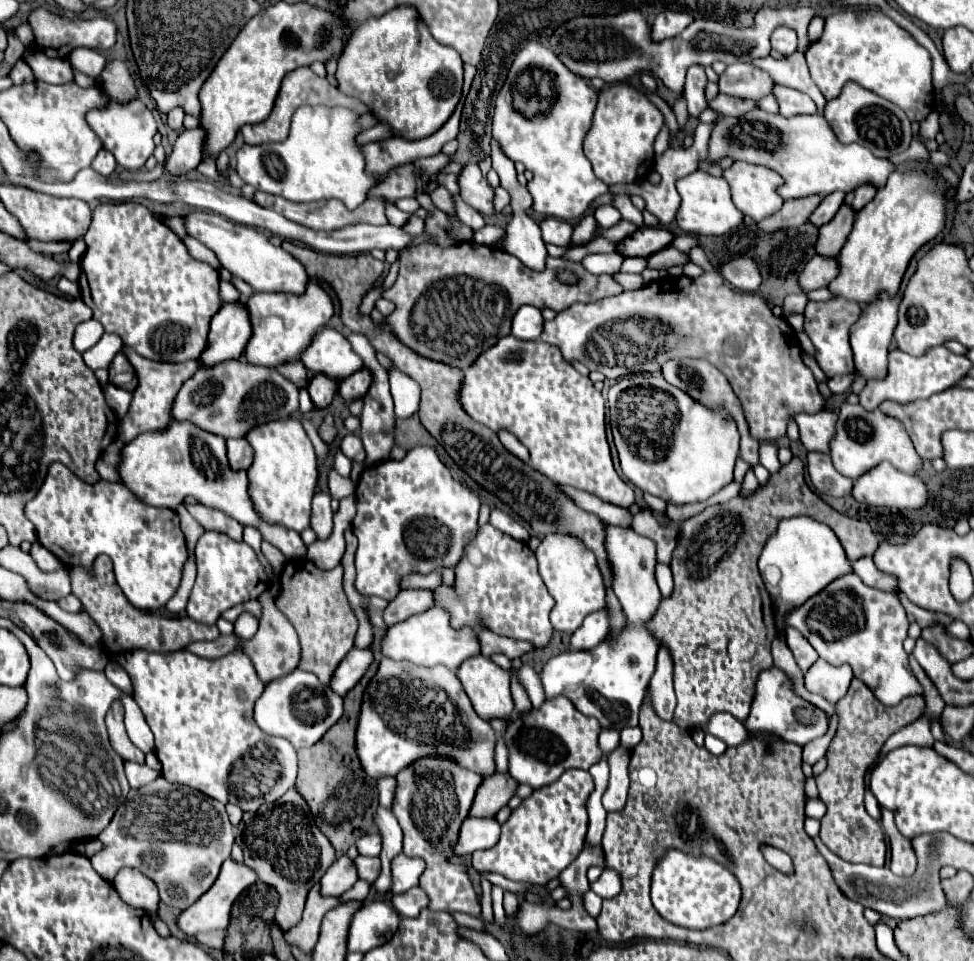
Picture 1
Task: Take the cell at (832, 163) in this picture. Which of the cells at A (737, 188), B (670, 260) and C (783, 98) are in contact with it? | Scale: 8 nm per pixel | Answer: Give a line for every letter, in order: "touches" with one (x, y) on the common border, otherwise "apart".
A: touches (769, 168)
B: apart
C: touches (796, 114)

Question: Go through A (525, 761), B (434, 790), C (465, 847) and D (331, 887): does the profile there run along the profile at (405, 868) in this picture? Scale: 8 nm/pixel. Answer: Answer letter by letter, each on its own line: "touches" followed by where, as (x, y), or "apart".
A: apart
B: touches (419, 858)
C: apart
D: apart

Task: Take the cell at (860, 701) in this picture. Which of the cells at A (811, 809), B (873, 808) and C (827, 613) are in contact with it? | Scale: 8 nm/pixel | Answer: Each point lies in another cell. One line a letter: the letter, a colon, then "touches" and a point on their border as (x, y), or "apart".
A: touches (824, 805)
B: touches (865, 808)
C: touches (879, 700)

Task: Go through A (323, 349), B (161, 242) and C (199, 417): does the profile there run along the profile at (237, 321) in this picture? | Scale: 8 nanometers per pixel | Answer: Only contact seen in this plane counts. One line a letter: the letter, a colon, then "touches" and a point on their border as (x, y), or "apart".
A: apart
B: touches (209, 329)
C: touches (223, 360)

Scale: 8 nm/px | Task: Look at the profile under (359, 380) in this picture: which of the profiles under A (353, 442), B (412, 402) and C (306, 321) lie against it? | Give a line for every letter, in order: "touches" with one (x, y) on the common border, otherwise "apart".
A: apart
B: apart
C: apart

